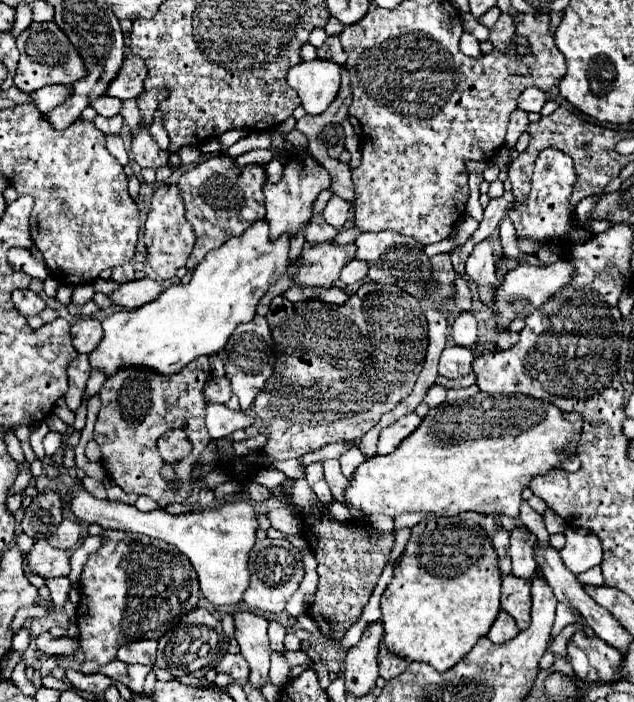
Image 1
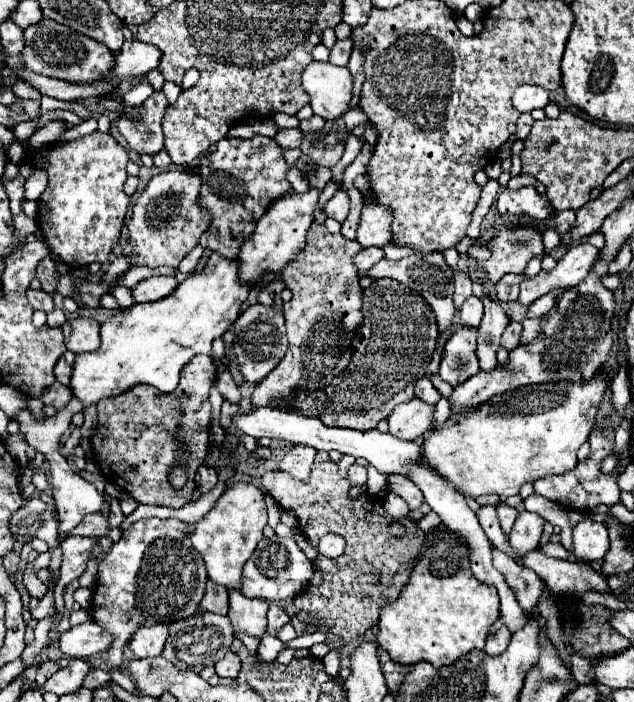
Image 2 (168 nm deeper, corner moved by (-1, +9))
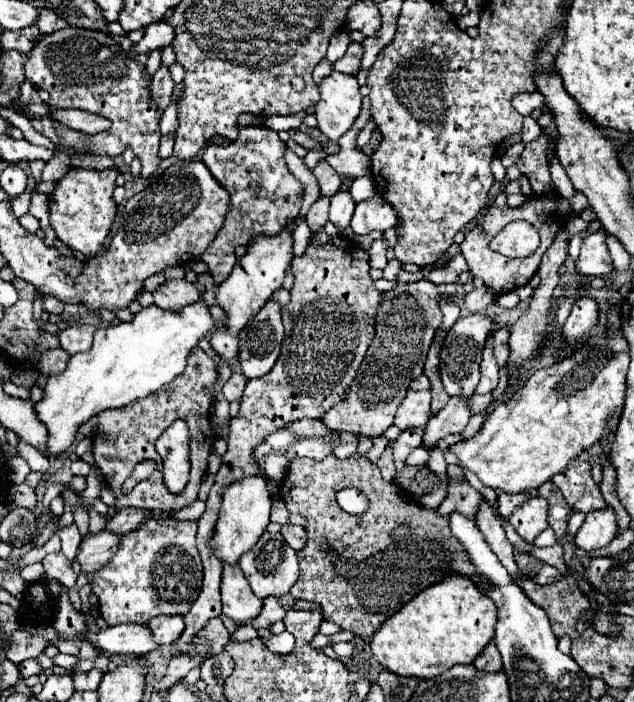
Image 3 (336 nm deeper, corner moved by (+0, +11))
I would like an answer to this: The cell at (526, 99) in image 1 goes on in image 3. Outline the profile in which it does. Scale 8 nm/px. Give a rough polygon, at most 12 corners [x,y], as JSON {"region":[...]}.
{"region":[[518,93],[512,105],[520,115],[544,109],[546,99],[536,93]]}

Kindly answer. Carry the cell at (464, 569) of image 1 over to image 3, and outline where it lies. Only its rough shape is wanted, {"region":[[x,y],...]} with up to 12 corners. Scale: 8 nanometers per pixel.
{"region":[[460,573],[370,639],[384,669],[430,679],[472,663],[496,605]]}

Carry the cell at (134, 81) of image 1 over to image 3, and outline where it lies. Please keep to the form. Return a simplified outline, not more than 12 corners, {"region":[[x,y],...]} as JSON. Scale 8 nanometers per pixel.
{"region":[[164,21],[146,27],[134,45],[138,55],[164,49],[174,31]]}

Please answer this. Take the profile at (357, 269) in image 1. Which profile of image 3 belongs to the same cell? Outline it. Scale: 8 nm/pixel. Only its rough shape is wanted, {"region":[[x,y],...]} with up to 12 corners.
{"region":[[376,239],[370,247],[370,267],[384,269],[386,239]]}

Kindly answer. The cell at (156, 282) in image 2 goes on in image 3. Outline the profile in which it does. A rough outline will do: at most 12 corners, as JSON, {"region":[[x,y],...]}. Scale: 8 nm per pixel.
{"region":[[168,279],[152,291],[162,309],[194,303],[200,291],[186,279]]}

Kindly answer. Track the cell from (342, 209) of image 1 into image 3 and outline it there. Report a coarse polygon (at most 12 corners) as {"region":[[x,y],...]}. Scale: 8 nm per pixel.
{"region":[[338,191],[330,199],[330,221],[344,229],[354,213],[350,193]]}

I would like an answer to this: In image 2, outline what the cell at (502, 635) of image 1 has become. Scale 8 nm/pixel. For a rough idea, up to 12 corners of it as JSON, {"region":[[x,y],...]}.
{"region":[[503,619],[493,623],[483,653],[491,657],[507,649],[511,633]]}

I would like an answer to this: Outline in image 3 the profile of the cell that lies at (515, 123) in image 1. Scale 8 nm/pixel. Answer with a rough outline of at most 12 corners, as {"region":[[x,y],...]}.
{"region":[[524,117],[522,141],[528,143],[538,133],[540,125],[532,117]]}

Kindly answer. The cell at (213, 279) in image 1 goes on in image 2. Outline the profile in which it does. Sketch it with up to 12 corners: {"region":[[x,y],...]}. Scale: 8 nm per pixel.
{"region":[[209,257],[167,299],[101,325],[75,357],[83,407],[175,391],[239,317],[237,261]]}

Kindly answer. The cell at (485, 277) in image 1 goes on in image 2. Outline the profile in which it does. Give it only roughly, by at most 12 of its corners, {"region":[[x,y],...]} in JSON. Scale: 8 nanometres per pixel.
{"region":[[483,297],[477,357],[483,371],[497,367],[497,349],[509,319],[505,311]]}

